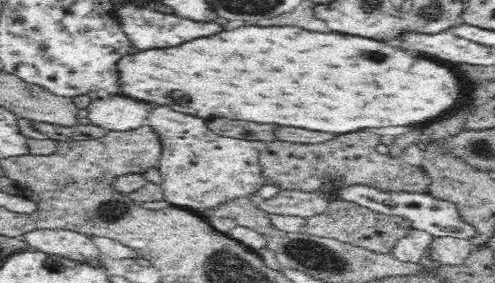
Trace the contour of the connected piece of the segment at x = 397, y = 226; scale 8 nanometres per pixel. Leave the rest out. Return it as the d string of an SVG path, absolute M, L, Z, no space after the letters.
M333 201L329 202L323 213L318 216L308 217L308 224L306 224L304 232L318 237L350 243L373 252L391 254L397 240L408 236L412 229L409 220L402 216L382 214L351 201Z

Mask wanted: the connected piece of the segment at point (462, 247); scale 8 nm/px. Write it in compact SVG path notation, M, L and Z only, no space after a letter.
M436 237L429 246L429 256L446 267L456 266L464 262L472 249L473 246L466 239Z

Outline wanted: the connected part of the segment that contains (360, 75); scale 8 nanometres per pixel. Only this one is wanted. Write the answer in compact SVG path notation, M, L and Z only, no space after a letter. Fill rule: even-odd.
M238 26L232 30L220 30L216 34L210 36L198 36L192 38L188 42L182 42L178 46L166 46L166 48L146 48L146 50L136 50L132 54L123 54L118 58L118 62L114 63L115 84L118 84L119 94L130 97L134 100L142 100L142 102L158 102L160 106L168 106L176 112L182 114L194 114L196 118L210 120L212 116L224 116L224 118L232 118L232 120L248 120L248 122L258 122L258 124L280 124L280 126L294 126L294 128L306 128L306 130L318 130L322 132L336 132L337 135L346 134L346 132L356 132L356 130L364 130L364 128L384 128L384 126L408 126L408 124L416 124L422 122L426 118L438 116L444 110L448 110L452 104L455 104L460 96L460 88L456 78L452 76L450 70L446 70L444 66L438 66L436 62L430 60L422 60L422 58L414 58L408 52L390 48L382 42L374 42L370 38L360 38L360 36L350 36L350 34L338 34L338 32L308 32L302 30L298 26ZM368 50L376 50L382 54L382 62L368 62L366 52Z

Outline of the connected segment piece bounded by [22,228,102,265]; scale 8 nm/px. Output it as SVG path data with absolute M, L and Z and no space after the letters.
M64 228L32 229L25 233L22 238L32 249L102 264L100 254L86 234Z

